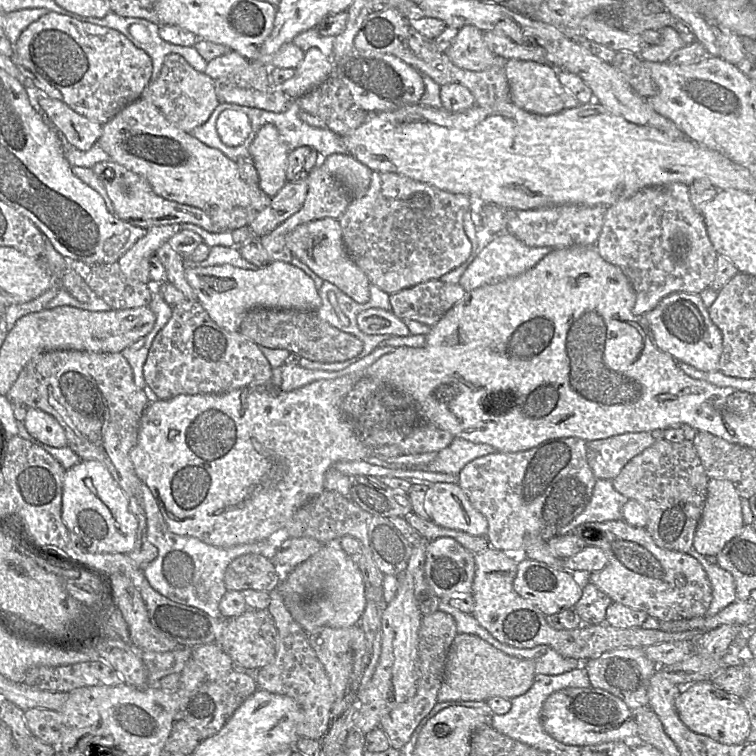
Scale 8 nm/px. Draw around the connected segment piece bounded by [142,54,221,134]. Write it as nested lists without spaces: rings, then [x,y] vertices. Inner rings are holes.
[[[169,54],[165,58],[160,75],[150,82],[142,96],[154,104],[170,123],[188,134],[203,125],[221,102],[216,94],[215,81],[194,69],[178,54]]]

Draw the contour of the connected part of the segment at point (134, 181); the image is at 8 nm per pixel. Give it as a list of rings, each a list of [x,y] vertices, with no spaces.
[[[113,160],[98,162],[92,169],[105,187],[113,203],[116,217],[120,220],[144,229],[170,224],[193,224],[211,233],[229,232],[218,228],[205,211],[157,195],[144,177]]]

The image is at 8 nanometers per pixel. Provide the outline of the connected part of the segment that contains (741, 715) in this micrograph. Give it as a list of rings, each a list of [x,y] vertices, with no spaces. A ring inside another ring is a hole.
[[[698,681],[685,687],[675,699],[680,720],[693,732],[726,745],[743,745],[750,732],[750,719],[740,698],[716,687],[711,681]]]

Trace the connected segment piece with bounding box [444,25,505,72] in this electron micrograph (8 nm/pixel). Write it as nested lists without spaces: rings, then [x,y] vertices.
[[[466,25],[458,29],[449,48],[444,52],[458,68],[468,71],[485,71],[495,65],[504,64],[502,57],[495,55],[478,28]]]

